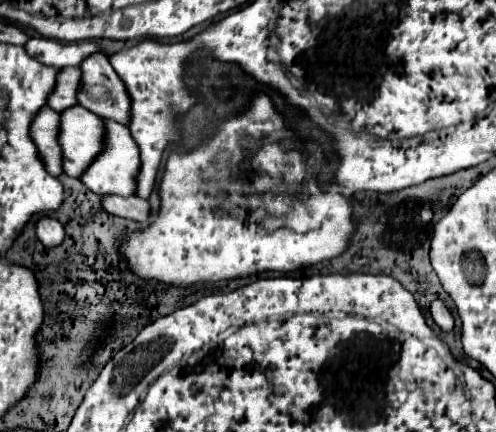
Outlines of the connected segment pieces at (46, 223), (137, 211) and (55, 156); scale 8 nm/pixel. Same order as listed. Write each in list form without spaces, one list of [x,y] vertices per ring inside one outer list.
[[[44,214],[44,216],[36,222],[36,236],[38,236],[38,240],[40,240],[44,246],[52,248],[52,246],[58,246],[58,244],[64,240],[66,234],[64,234],[62,224],[60,224],[56,218]]]
[[[100,196],[102,208],[110,214],[122,216],[122,218],[132,218],[138,222],[144,222],[148,218],[148,202],[138,198],[138,196]]]
[[[40,108],[40,112],[36,112],[36,120],[32,120],[32,128],[30,128],[30,136],[40,152],[40,160],[44,160],[44,168],[52,176],[62,174],[60,146],[56,142],[58,124],[60,124],[58,112],[54,112],[52,108]]]

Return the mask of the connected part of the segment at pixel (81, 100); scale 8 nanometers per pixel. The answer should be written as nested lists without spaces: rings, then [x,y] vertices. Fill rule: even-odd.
[[[94,52],[88,60],[80,62],[80,72],[82,78],[76,90],[78,104],[102,118],[128,124],[130,98],[108,58],[102,52]]]

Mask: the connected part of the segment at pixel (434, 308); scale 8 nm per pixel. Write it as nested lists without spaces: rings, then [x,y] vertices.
[[[434,300],[434,302],[430,304],[430,314],[432,314],[434,322],[436,322],[444,332],[450,332],[450,330],[454,328],[454,316],[452,316],[452,312],[444,306],[442,300]]]

